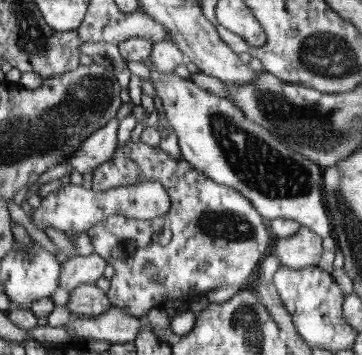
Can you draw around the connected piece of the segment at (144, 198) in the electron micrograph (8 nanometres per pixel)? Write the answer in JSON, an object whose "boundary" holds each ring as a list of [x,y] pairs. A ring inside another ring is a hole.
{"boundary":[[[146,181],[109,191],[86,190],[86,188],[69,183],[58,190],[50,192],[41,200],[41,205],[33,208],[32,224],[46,231],[48,227],[63,232],[65,235],[89,233],[90,228],[98,225],[111,215],[121,215],[133,220],[153,220],[168,214],[170,195],[164,185],[158,181]]]}

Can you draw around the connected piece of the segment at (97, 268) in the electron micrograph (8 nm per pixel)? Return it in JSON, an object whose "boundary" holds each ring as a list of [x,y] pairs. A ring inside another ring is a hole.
{"boundary":[[[95,252],[88,256],[66,258],[62,263],[61,286],[71,291],[80,285],[97,284],[106,265],[106,260]]]}

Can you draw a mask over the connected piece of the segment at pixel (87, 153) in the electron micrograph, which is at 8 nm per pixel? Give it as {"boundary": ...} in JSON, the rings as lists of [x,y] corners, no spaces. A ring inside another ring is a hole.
{"boundary":[[[110,120],[106,127],[95,131],[89,139],[81,145],[75,155],[69,157],[64,164],[70,167],[71,172],[84,174],[96,169],[104,162],[112,159],[117,150],[118,120]]]}

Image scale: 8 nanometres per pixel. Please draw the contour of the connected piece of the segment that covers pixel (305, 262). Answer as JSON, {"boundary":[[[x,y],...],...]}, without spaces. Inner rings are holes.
{"boundary":[[[301,227],[289,238],[276,238],[272,252],[280,259],[280,264],[294,269],[316,266],[323,254],[322,238]]]}

